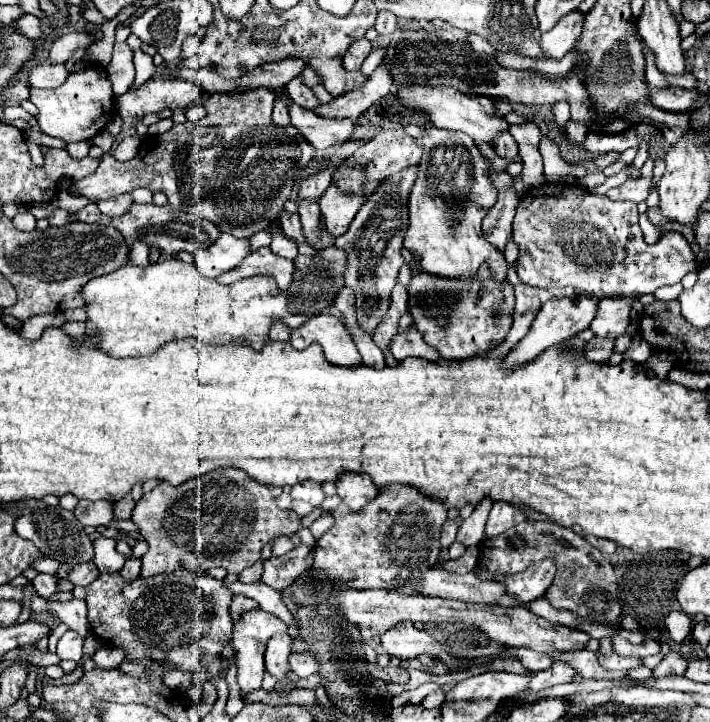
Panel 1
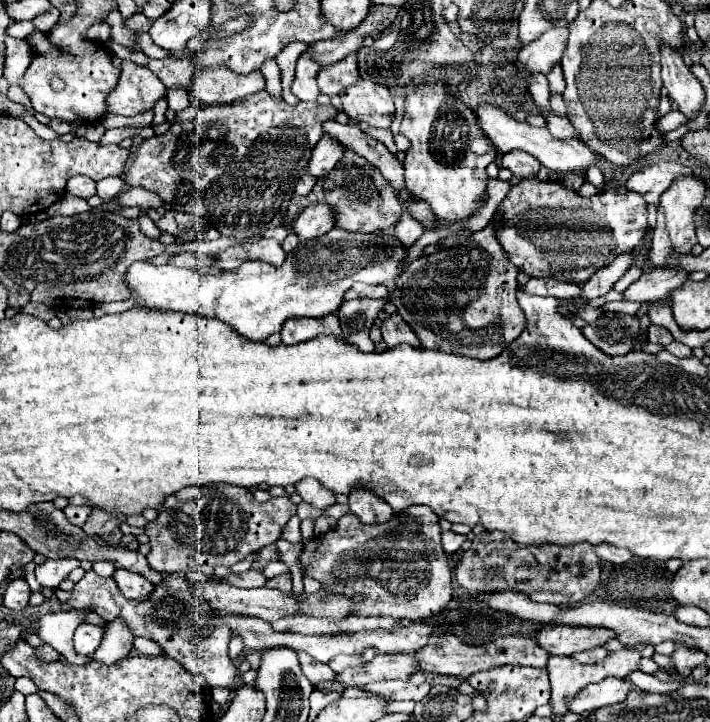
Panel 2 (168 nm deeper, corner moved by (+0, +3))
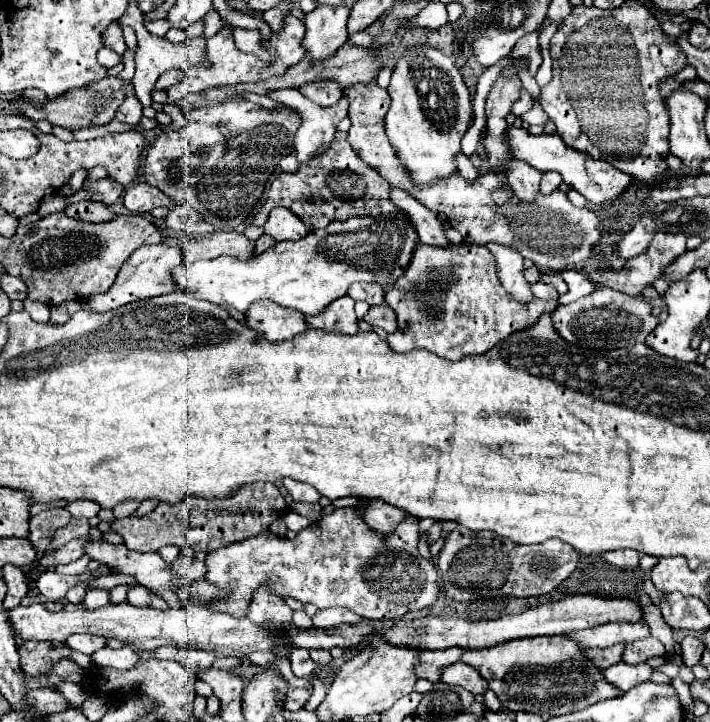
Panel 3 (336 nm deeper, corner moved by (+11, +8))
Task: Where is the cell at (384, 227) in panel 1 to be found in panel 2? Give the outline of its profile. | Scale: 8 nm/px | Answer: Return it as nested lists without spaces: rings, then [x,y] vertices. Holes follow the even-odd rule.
[[[369,298],[345,300],[341,308],[337,310],[343,338],[359,346],[361,352],[375,350],[375,344],[369,338],[369,330],[371,330],[375,316],[383,312],[383,306],[385,306],[383,300],[369,300]]]

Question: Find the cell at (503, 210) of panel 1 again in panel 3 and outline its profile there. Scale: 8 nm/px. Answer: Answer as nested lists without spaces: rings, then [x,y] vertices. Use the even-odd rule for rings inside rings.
[[[460,243],[456,247],[418,245],[406,273],[388,285],[384,299],[398,317],[396,333],[388,335],[388,345],[394,351],[428,349],[448,361],[460,361],[466,355],[482,355],[500,339],[538,321],[540,313],[552,313],[558,307],[558,301],[538,299],[528,305],[514,301],[498,281],[496,259],[490,249],[474,243]],[[428,309],[438,311],[432,315]]]

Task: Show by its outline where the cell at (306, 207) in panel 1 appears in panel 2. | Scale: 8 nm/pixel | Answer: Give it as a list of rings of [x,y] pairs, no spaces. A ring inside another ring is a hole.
[[[307,172],[307,174],[303,174],[303,176],[297,180],[295,192],[297,192],[297,194],[309,194],[309,192],[311,192],[311,188],[315,186],[315,182],[317,182],[317,178],[315,178],[315,176],[311,176],[311,174]]]

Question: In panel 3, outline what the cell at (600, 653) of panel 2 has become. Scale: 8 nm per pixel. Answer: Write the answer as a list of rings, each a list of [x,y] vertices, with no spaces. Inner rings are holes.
[[[612,645],[608,649],[582,649],[584,659],[588,659],[592,665],[596,665],[600,669],[606,669],[614,663],[620,663],[622,651],[624,651],[624,645]]]

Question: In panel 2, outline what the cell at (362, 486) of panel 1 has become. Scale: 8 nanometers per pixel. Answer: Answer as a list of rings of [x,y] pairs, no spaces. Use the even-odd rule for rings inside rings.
[[[353,490],[349,494],[349,508],[365,524],[383,524],[395,516],[391,506],[369,490]]]

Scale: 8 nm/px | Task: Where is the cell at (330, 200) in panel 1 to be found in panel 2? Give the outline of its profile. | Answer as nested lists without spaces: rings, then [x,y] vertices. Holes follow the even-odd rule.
[[[311,204],[303,208],[301,214],[293,220],[291,230],[299,240],[313,240],[327,234],[333,226],[333,212],[325,204]]]

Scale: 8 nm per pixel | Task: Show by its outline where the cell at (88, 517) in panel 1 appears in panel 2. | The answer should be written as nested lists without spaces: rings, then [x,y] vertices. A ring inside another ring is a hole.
[[[69,504],[63,512],[65,512],[65,516],[67,516],[67,520],[69,520],[71,524],[83,526],[85,520],[87,520],[87,516],[91,514],[91,508],[89,508],[89,506],[71,506],[71,504]]]

